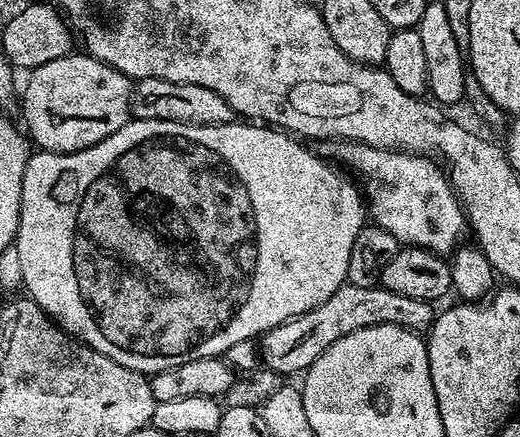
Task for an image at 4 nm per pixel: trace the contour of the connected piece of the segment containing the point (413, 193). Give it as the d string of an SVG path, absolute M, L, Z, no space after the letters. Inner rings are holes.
M328 139L323 145L325 158L333 162L341 161L360 180L360 189L372 212L371 220L394 235L397 242L404 244L405 241L408 247L422 249L433 255L451 254L463 242L460 240L464 233L466 235L464 210L449 178L441 170L441 174L436 170L432 162L435 160L416 151L361 145L359 141Z

